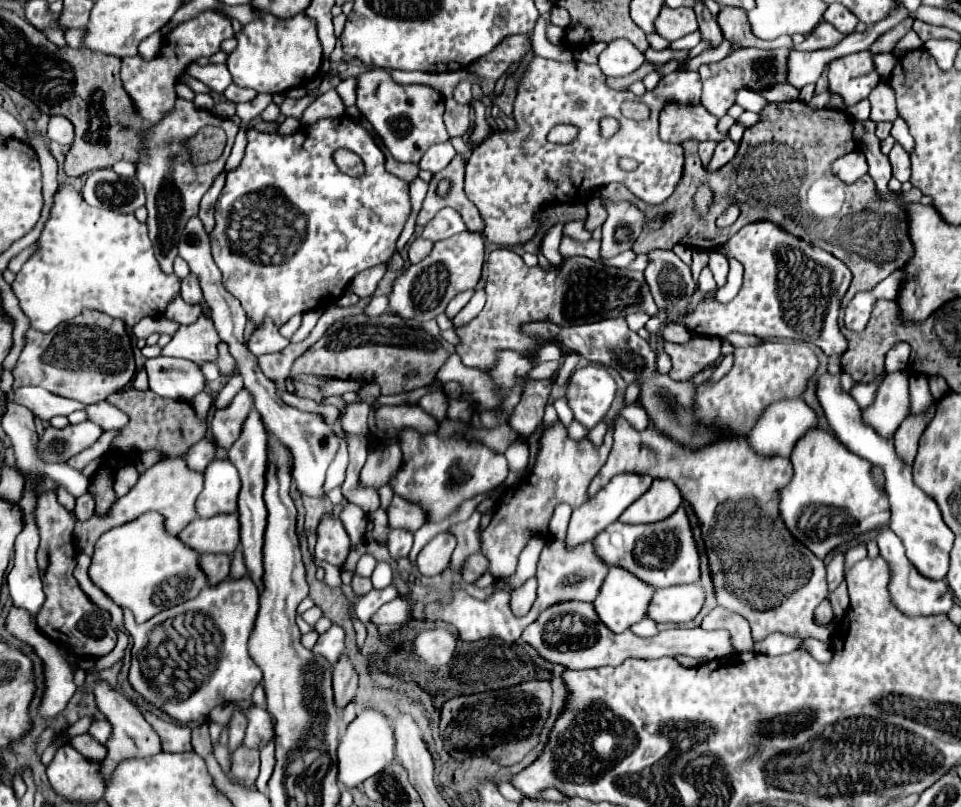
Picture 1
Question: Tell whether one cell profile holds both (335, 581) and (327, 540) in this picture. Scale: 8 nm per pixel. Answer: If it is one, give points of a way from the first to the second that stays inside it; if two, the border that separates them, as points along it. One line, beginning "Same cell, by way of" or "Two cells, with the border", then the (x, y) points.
Two cells, with the border (315, 559), (328, 562), (328, 564), (332, 564), (340, 568)

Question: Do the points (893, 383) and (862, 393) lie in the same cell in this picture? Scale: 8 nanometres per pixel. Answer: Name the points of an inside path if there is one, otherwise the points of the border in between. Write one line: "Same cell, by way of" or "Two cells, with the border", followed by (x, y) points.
Two cells, with the border (863, 409), (868, 408), (868, 406), (874, 403), (876, 392), (882, 385), (887, 373)

